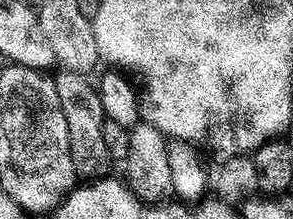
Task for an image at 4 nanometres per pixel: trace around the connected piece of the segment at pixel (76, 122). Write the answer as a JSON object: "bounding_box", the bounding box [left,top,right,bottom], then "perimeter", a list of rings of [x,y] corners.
{"bounding_box":[53,70,113,182],"perimeter":[[[59,70],[53,76],[57,90],[57,102],[61,102],[61,114],[65,114],[65,123],[69,126],[69,150],[73,156],[76,177],[90,182],[108,175],[113,167],[105,138],[101,135],[101,126],[105,119],[98,87],[91,84],[82,72]]]}

